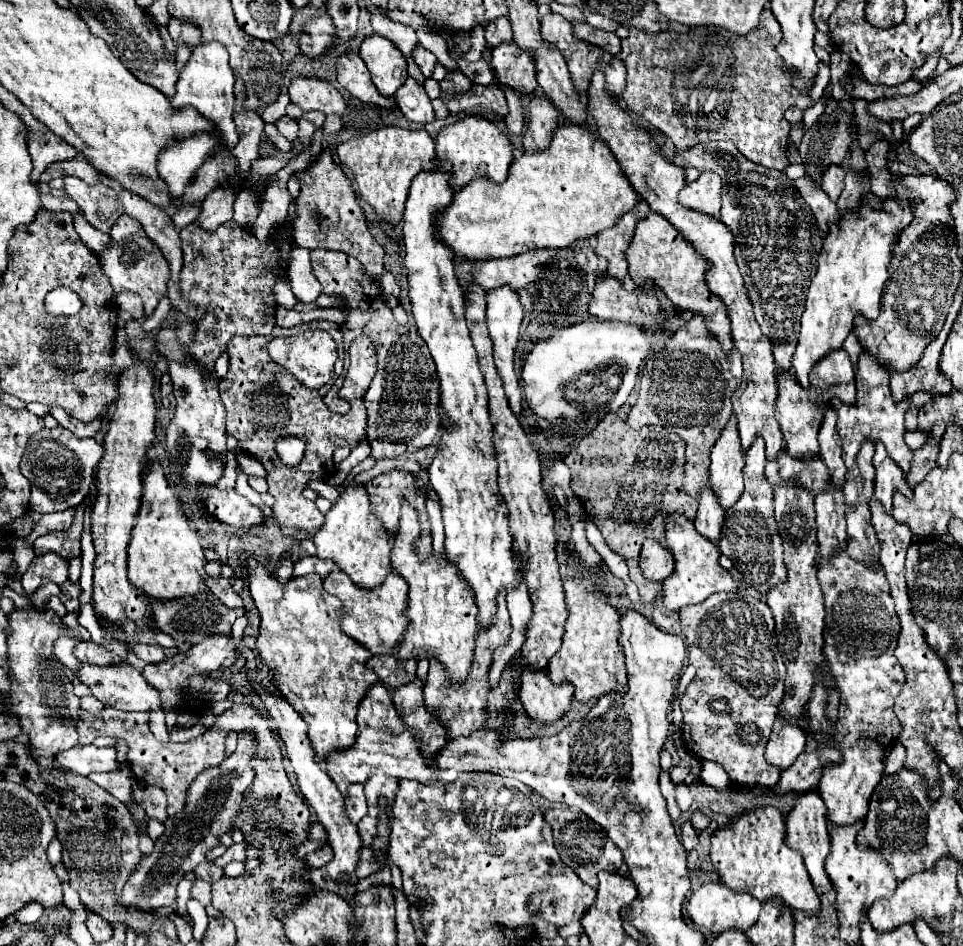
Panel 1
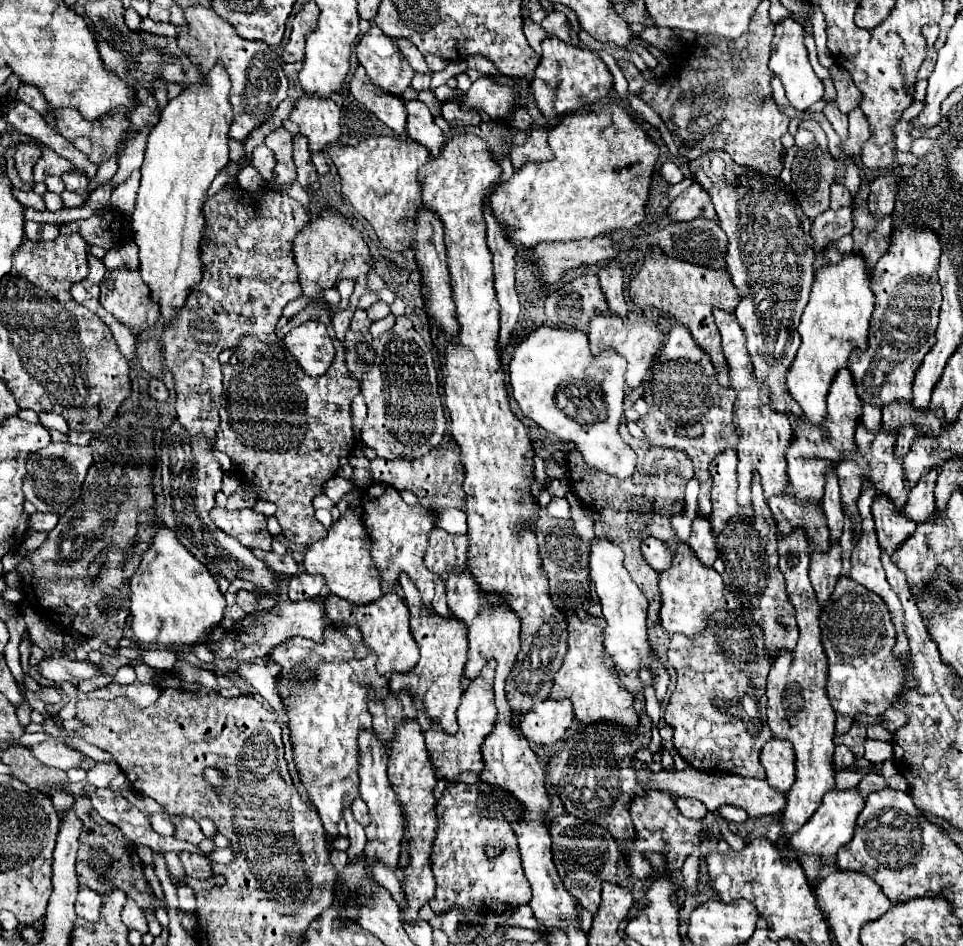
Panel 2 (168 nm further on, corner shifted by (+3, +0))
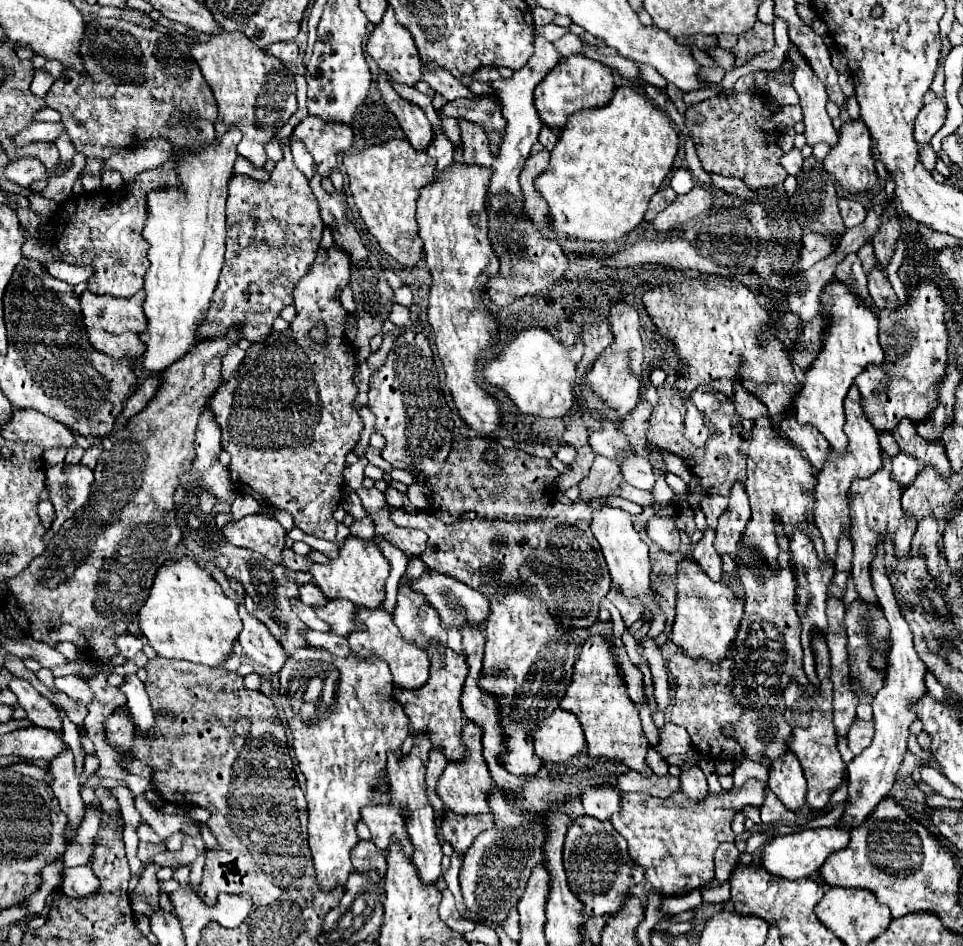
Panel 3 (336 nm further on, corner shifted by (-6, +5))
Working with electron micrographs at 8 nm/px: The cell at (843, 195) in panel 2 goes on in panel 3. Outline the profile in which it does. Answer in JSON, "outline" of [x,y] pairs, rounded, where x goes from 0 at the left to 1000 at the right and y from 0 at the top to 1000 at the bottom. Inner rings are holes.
{"outline":[[[874,207],[870,211],[870,218],[872,218],[872,226],[874,226],[874,233],[876,233],[879,241],[885,241],[885,239],[891,239],[891,237],[897,235],[899,220],[891,211]]]}

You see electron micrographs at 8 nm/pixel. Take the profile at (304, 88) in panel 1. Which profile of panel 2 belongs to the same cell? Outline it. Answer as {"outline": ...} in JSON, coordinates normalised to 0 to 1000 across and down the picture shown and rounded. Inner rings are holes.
{"outline":[[[315,100],[302,119],[302,128],[308,130],[313,143],[319,145],[321,160],[331,162],[352,145],[352,122],[354,117],[346,105],[321,105]]]}

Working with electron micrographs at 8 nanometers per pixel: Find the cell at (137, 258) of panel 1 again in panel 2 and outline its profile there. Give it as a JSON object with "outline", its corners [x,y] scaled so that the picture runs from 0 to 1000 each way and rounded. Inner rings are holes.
{"outline":[[[121,284],[121,286],[111,286],[111,293],[119,295],[119,303],[111,305],[105,301],[105,322],[130,346],[134,346],[140,354],[153,350],[165,339],[165,325],[155,316],[155,305],[151,303],[144,286],[132,286],[132,284]]]}

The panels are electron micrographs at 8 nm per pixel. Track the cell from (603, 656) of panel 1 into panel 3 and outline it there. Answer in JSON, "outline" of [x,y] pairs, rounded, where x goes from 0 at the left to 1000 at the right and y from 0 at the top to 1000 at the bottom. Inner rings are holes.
{"outline":[[[613,672],[604,679],[600,698],[596,700],[594,723],[582,740],[582,748],[600,757],[611,784],[611,797],[615,801],[642,801],[656,814],[677,820],[677,814],[669,805],[675,786],[669,778],[663,751],[650,732],[648,717],[644,715],[644,702],[640,700],[636,685],[636,679],[627,672]]]}

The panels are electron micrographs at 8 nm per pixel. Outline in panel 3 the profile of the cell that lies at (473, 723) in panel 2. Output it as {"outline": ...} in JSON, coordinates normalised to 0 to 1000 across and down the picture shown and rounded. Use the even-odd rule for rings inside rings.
{"outline":[[[484,763],[486,767],[486,778],[482,778],[484,782],[484,795],[482,795],[482,803],[465,803],[457,825],[455,825],[455,839],[461,848],[461,852],[474,860],[501,860],[507,858],[507,837],[511,833],[511,822],[507,818],[507,810],[503,805],[501,799],[501,789],[498,789],[498,780],[501,780],[501,772],[498,765],[494,763]]]}

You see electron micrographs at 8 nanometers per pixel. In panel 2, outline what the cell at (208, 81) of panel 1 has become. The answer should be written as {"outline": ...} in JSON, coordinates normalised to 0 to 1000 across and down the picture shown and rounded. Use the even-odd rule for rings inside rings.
{"outline":[[[223,69],[217,79],[207,90],[198,90],[188,100],[175,107],[167,117],[165,130],[157,136],[151,170],[146,174],[146,196],[142,204],[142,217],[136,227],[138,255],[144,261],[144,289],[157,308],[157,318],[165,322],[169,344],[178,344],[184,329],[190,325],[194,312],[211,293],[209,278],[209,255],[213,248],[213,227],[211,215],[215,200],[221,193],[223,185],[234,179],[238,172],[238,134],[242,128],[242,115],[238,109],[238,79],[229,69]]]}

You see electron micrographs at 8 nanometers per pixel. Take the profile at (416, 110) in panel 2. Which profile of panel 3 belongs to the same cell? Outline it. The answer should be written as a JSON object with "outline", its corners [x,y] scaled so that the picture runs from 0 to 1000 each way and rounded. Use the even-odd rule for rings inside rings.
{"outline":[[[451,135],[451,148],[449,148],[447,154],[442,156],[442,161],[444,161],[447,165],[453,165],[453,169],[455,169],[453,180],[457,182],[457,180],[461,180],[461,178],[465,178],[465,175],[469,173],[471,152],[469,152],[469,148],[465,148],[465,144],[463,144],[459,137]]]}

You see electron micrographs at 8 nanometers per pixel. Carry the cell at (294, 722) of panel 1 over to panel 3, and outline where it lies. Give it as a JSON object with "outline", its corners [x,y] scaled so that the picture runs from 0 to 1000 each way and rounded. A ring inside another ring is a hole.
{"outline":[[[251,638],[247,641],[247,647],[253,658],[253,666],[249,670],[249,683],[253,691],[264,700],[276,704],[282,712],[289,712],[295,700],[299,698],[293,681],[280,670],[276,660],[258,649],[258,645]]]}

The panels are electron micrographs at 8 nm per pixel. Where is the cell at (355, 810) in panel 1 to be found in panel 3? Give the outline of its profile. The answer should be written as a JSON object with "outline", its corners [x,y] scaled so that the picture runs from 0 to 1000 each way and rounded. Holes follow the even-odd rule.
{"outline":[[[405,850],[378,852],[374,856],[374,863],[376,863],[378,871],[384,875],[386,890],[395,899],[401,899],[405,892],[405,886],[411,884],[413,888],[420,890],[420,899],[424,899],[424,903],[428,903],[428,890],[422,882],[420,867],[415,865],[415,860],[411,860],[411,856]]]}

